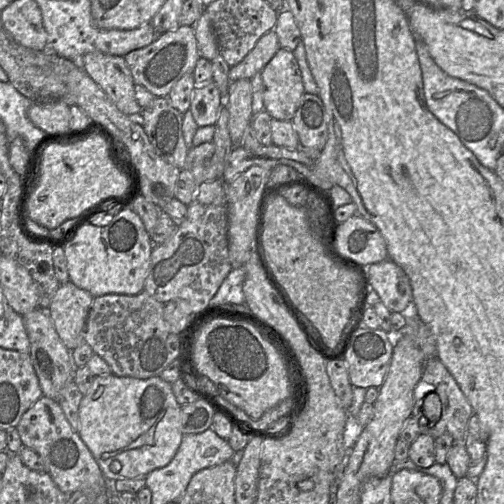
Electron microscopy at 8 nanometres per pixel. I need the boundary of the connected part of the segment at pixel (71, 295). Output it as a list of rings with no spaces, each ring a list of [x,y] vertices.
[[[71,281],[61,284],[47,312],[63,344],[71,351],[84,342],[84,329],[94,297]]]

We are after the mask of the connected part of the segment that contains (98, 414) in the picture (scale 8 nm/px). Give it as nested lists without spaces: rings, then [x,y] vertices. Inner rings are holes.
[[[114,374],[95,376],[79,405],[78,434],[110,483],[125,478],[146,477],[151,471],[168,465],[181,444],[184,435],[181,405],[174,396],[171,383],[160,376],[146,379]]]

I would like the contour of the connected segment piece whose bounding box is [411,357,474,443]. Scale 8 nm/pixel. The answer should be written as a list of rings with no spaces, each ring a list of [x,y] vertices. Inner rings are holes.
[[[434,357],[428,360],[424,366],[422,378],[414,389],[413,397],[413,409],[411,417],[418,420],[420,434],[428,434],[432,438],[436,439],[447,433],[453,437],[455,443],[463,443],[467,434],[468,420],[473,414],[473,409],[467,398],[461,391],[454,377],[450,374],[439,358]],[[431,392],[434,392],[439,396],[442,406],[441,417],[436,423],[429,422],[423,413],[424,399],[427,394]]]

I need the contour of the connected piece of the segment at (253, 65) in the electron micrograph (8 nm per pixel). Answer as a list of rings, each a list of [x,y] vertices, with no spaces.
[[[275,30],[265,33],[240,63],[230,67],[230,82],[251,79],[257,73],[261,73],[280,48]]]

